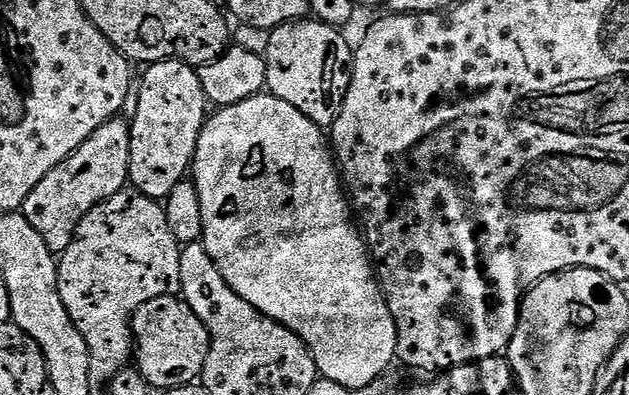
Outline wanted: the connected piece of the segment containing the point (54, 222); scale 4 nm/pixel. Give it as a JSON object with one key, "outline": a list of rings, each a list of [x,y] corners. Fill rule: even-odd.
{"outline":[[[117,117],[106,121],[89,139],[82,141],[80,148],[74,153],[70,153],[68,159],[63,159],[50,173],[46,173],[46,177],[42,177],[42,181],[38,181],[38,185],[30,193],[30,197],[26,197],[22,213],[30,221],[30,225],[34,225],[34,229],[38,229],[38,233],[42,233],[42,241],[46,241],[48,247],[63,253],[70,245],[82,217],[86,217],[86,213],[90,213],[90,209],[106,202],[110,197],[114,197],[119,191],[123,191],[129,186],[131,132],[132,129],[127,118]]]}

